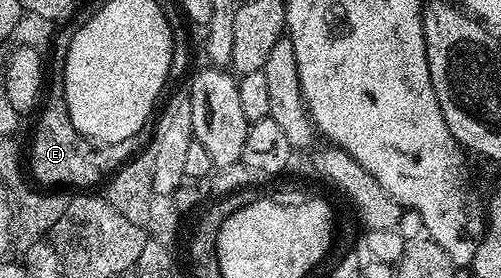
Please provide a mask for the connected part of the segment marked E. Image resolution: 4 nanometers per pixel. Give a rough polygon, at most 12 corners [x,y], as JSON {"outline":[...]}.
{"outline":[[78,25],[55,32],[30,141],[42,187],[101,186],[151,142],[99,143],[72,127],[64,63]]}

